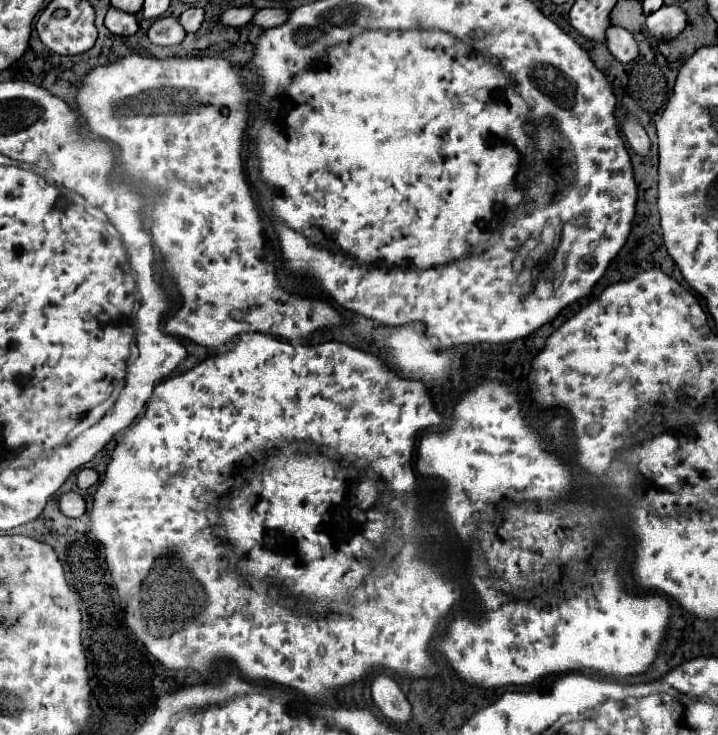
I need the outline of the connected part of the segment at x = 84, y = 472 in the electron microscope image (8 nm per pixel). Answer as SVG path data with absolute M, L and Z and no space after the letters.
M82 468L82 470L78 472L76 486L78 486L80 490L86 490L86 488L94 486L96 482L98 482L98 472L96 472L96 470L92 470L92 468Z

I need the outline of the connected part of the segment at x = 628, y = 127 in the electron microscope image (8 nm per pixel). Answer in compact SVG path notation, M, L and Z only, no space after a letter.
M628 114L624 118L622 132L624 132L624 136L626 136L626 140L628 140L628 144L630 144L630 148L634 152L638 152L642 156L648 154L648 150L650 150L650 138L648 138L646 130L642 128L642 124L640 124L640 120L636 116L630 116Z

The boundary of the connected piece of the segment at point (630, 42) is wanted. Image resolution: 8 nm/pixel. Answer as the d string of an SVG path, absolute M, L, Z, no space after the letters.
M610 26L608 28L606 46L608 46L610 54L622 64L628 64L628 62L638 58L638 44L636 44L634 36L628 34L628 30L624 30L620 26Z

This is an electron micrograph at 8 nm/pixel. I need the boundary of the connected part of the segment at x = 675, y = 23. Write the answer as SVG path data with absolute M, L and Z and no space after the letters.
M678 4L662 6L660 10L652 12L646 20L648 30L660 40L676 38L686 26L686 12Z

